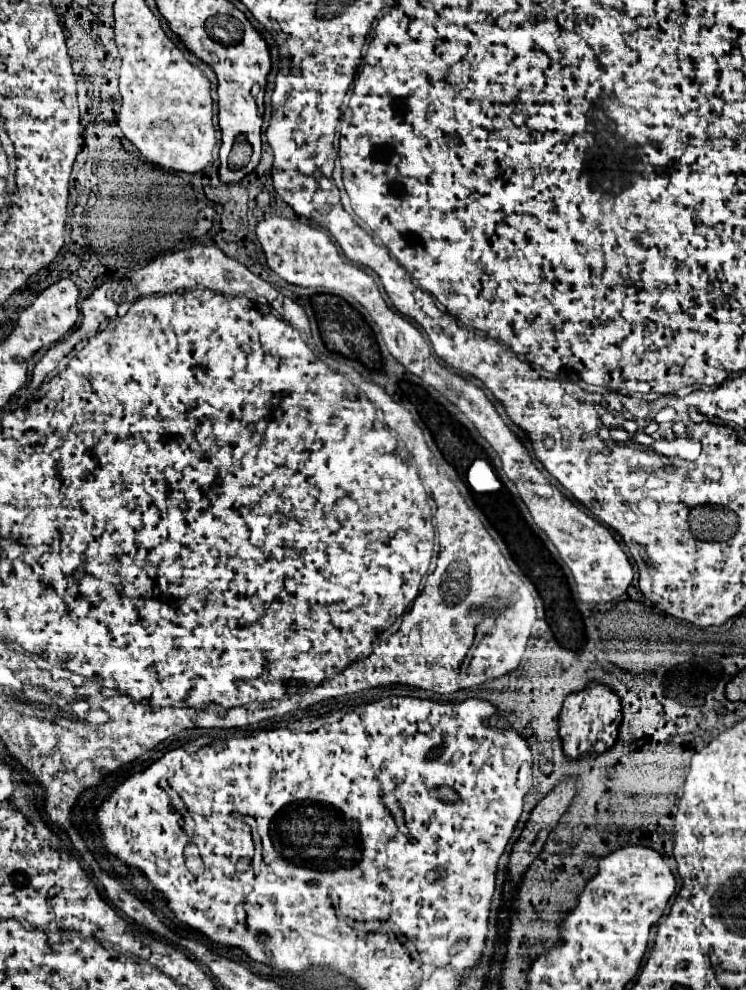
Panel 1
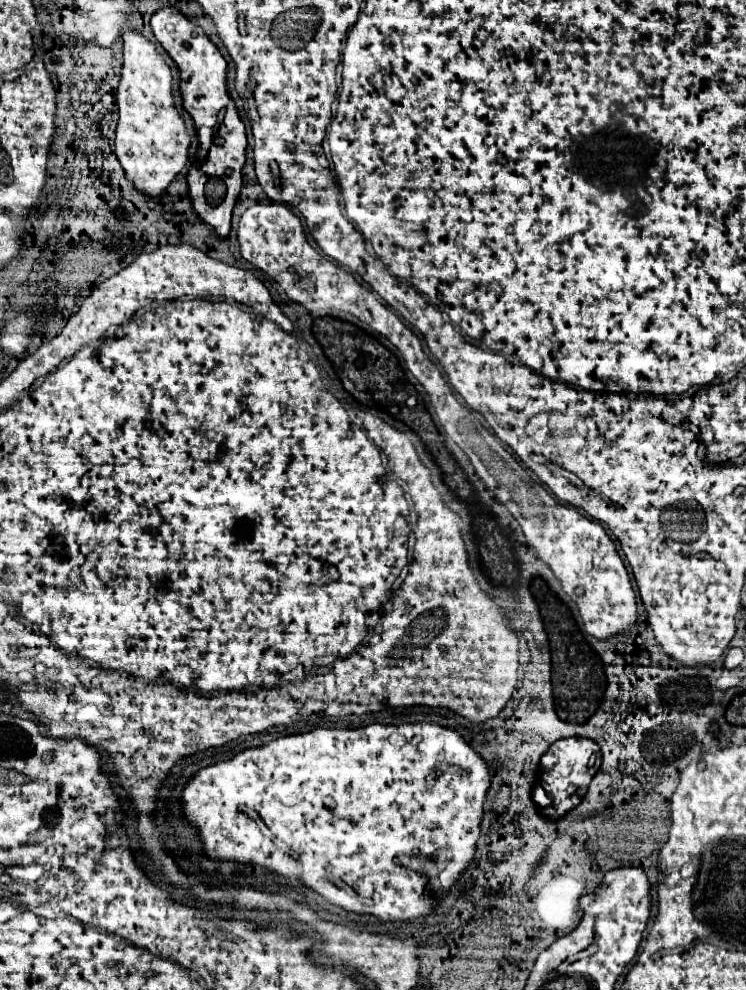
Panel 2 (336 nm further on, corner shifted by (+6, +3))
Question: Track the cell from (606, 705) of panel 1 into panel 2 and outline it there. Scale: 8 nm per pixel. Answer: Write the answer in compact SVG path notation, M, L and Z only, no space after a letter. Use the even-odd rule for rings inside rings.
M566 737L558 739L550 745L550 749L540 759L540 773L538 783L544 787L546 795L552 801L552 807L544 807L542 813L546 817L562 817L570 809L574 809L586 795L586 789L590 785L590 779L598 773L602 763L602 751L600 745L586 737Z

